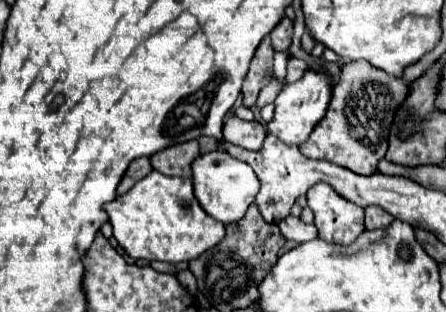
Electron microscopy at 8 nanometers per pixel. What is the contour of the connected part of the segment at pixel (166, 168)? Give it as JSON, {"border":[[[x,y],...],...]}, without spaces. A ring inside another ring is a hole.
{"border":[[[186,141],[154,153],[150,161],[152,161],[152,167],[164,175],[190,177],[192,163],[198,155],[200,155],[198,141]]]}

